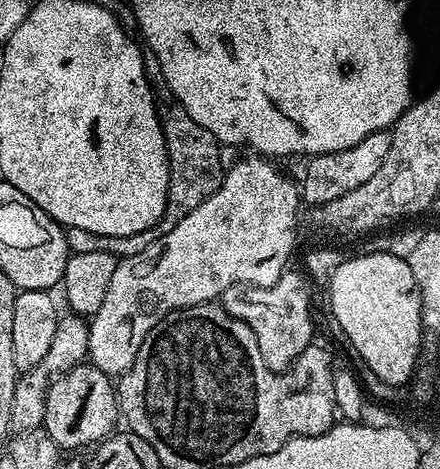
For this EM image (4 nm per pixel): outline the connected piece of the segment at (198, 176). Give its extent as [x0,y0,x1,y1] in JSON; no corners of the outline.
[65,91,226,259]

